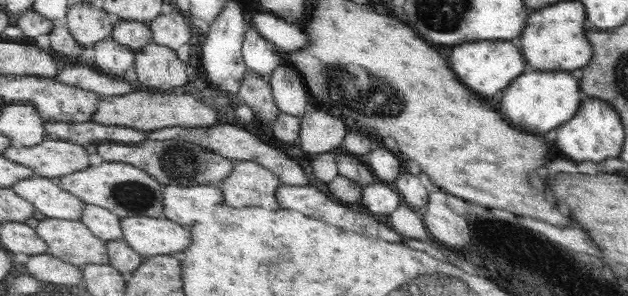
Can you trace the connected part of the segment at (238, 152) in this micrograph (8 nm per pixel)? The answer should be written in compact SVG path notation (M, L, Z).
M219 124L207 128L183 128L181 126L173 126L171 128L161 128L160 130L147 131L146 138L149 140L171 140L183 139L185 142L191 142L197 146L203 146L206 150L211 150L215 154L220 154L225 158L232 159L233 161L251 161L260 163L261 166L267 170L271 170L276 174L281 181L281 185L287 186L305 186L307 184L307 176L303 172L303 168L291 160L287 154L275 150L273 146L265 144L259 137L253 136L251 132L237 128L232 124Z

